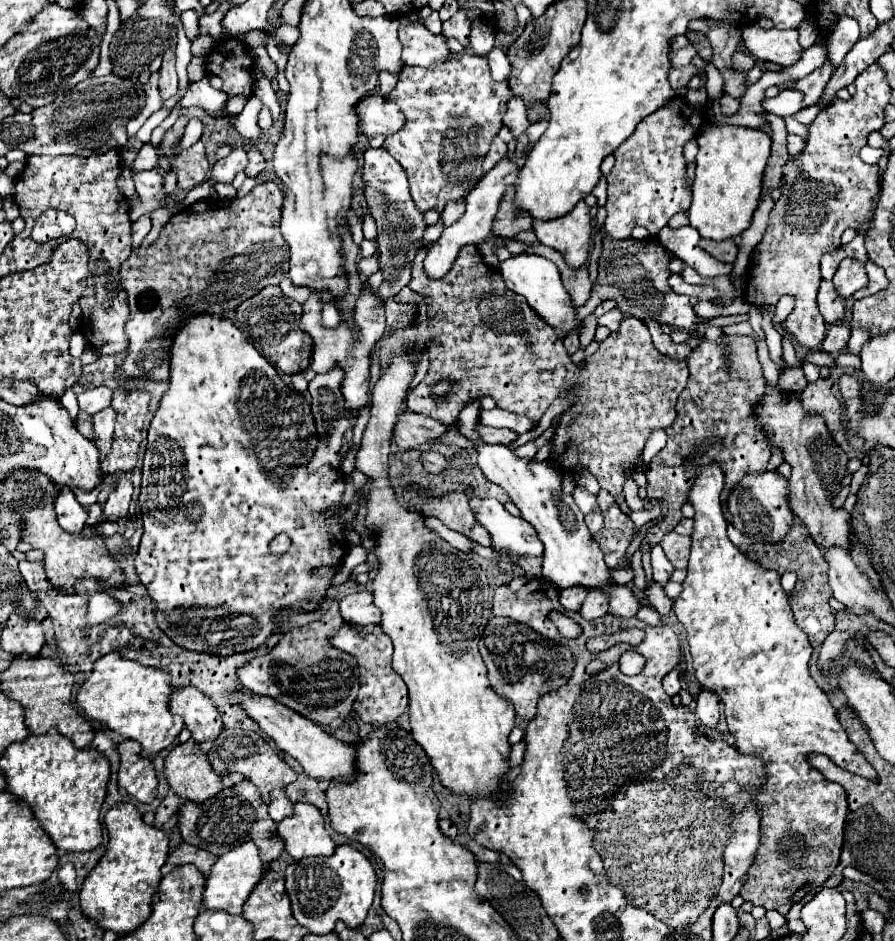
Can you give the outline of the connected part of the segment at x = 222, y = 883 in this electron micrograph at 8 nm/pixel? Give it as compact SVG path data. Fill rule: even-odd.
M252 840L232 848L230 852L222 854L210 874L206 876L206 886L204 886L204 894L202 894L202 904L204 908L210 908L210 910L224 910L228 914L240 914L242 910L242 904L246 902L246 898L250 896L252 888L258 884L260 876L264 874L268 866L260 860L258 856L258 848L256 844L252 844Z

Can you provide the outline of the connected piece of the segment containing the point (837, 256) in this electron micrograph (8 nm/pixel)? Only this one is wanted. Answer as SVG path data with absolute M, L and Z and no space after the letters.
M838 248L838 250L830 252L830 254L826 254L826 256L822 258L822 278L824 278L824 280L832 280L834 272L838 270L838 264L840 264L844 258L846 258L844 248Z

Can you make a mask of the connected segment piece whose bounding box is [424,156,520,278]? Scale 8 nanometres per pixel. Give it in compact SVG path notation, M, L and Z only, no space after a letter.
M504 156L504 160L500 160L500 164L496 164L496 168L492 168L490 172L486 172L482 176L482 180L476 184L476 188L472 188L472 192L466 196L466 212L464 216L454 222L450 228L446 228L442 232L442 236L438 238L438 242L434 242L428 250L428 256L424 260L424 270L430 278L440 278L444 276L450 266L452 266L452 260L456 258L456 252L464 246L464 244L480 244L482 240L486 238L496 238L494 232L492 232L492 220L498 212L498 206L500 206L500 200L504 196L504 190L516 182L516 176L518 176L518 164L510 158L510 156Z

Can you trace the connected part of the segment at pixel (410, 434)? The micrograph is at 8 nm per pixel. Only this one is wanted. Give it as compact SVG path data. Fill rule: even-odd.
M406 410L400 412L400 424L396 424L394 442L400 448L416 448L424 442L434 442L442 432L446 432L444 424Z

